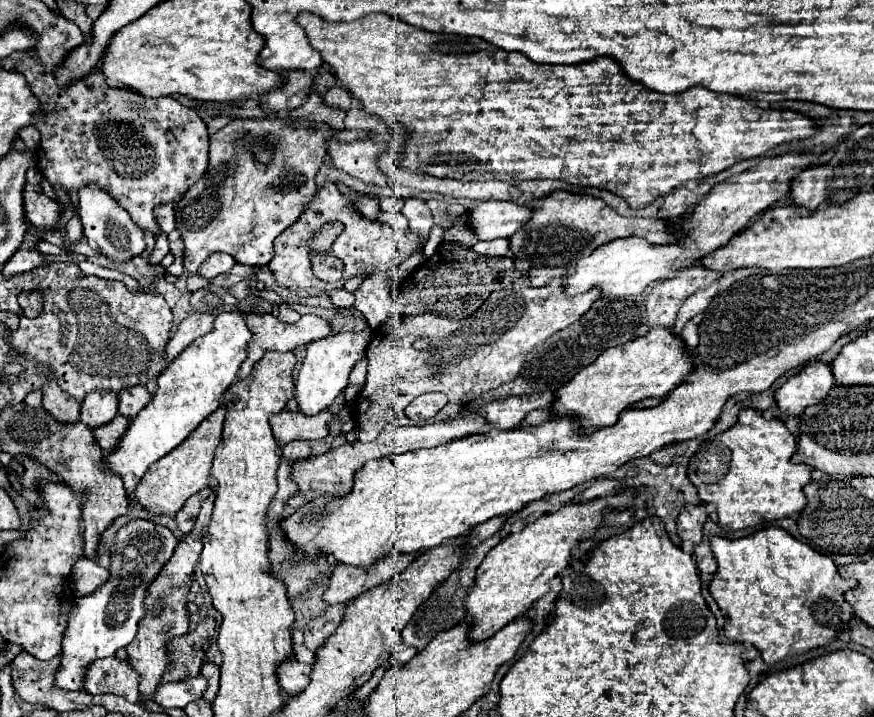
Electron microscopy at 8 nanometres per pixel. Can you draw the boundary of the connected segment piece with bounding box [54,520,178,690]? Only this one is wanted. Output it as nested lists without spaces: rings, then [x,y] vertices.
[[[132,520],[118,530],[114,550],[110,552],[110,580],[92,596],[76,600],[72,608],[72,620],[62,642],[62,662],[54,680],[56,688],[82,690],[86,670],[94,660],[116,656],[120,648],[126,648],[134,640],[138,622],[144,618],[146,588],[168,562],[176,544],[178,540],[168,528],[148,520]]]

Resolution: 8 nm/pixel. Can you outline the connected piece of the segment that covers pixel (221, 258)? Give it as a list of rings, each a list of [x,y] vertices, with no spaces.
[[[214,252],[214,254],[210,254],[210,256],[202,262],[202,266],[198,268],[198,274],[200,274],[202,278],[210,280],[210,278],[216,278],[216,276],[220,276],[220,274],[230,272],[230,268],[232,268],[234,264],[236,264],[236,262],[232,260],[232,256],[222,254],[222,252]]]

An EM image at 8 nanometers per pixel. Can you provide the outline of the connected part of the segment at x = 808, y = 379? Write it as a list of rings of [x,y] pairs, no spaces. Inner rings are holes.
[[[820,360],[810,362],[798,374],[790,376],[776,390],[776,404],[780,412],[800,416],[806,406],[818,404],[834,386],[834,376],[830,364]]]

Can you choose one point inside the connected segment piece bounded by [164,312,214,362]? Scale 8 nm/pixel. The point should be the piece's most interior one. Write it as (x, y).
(200, 323)

